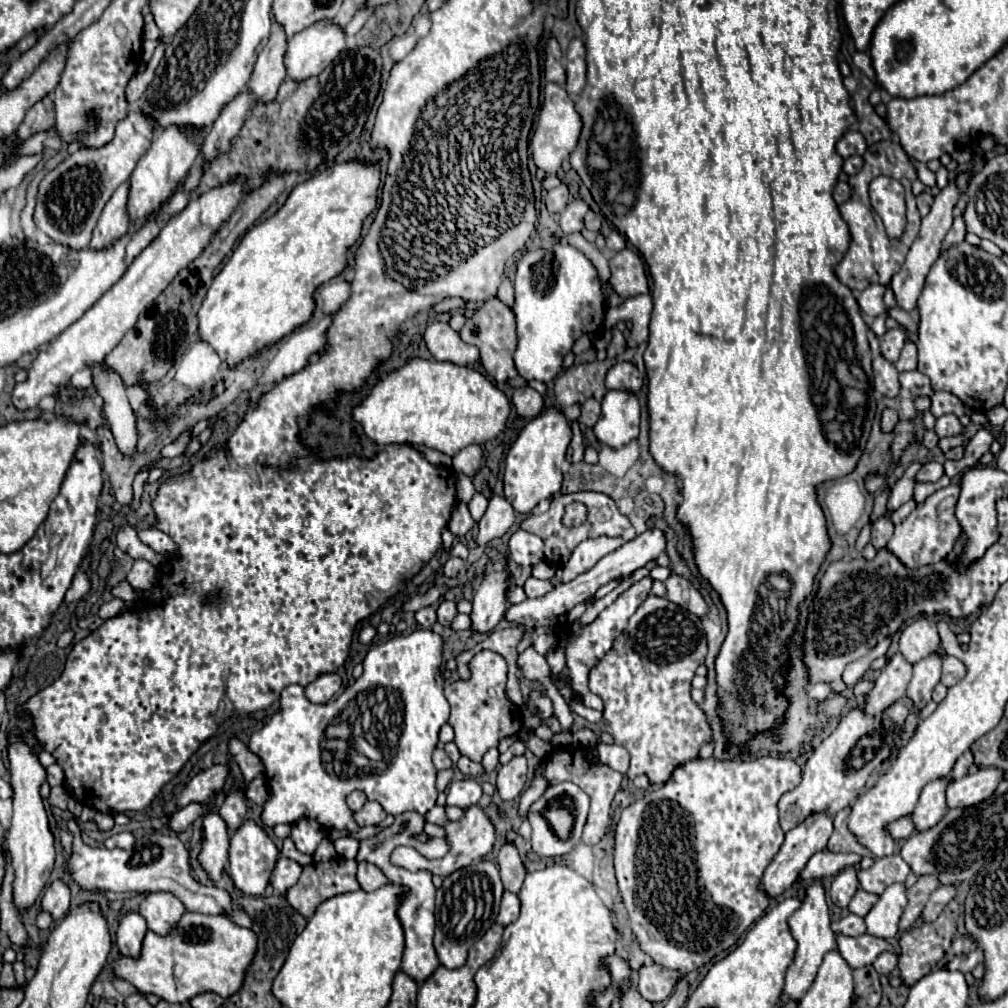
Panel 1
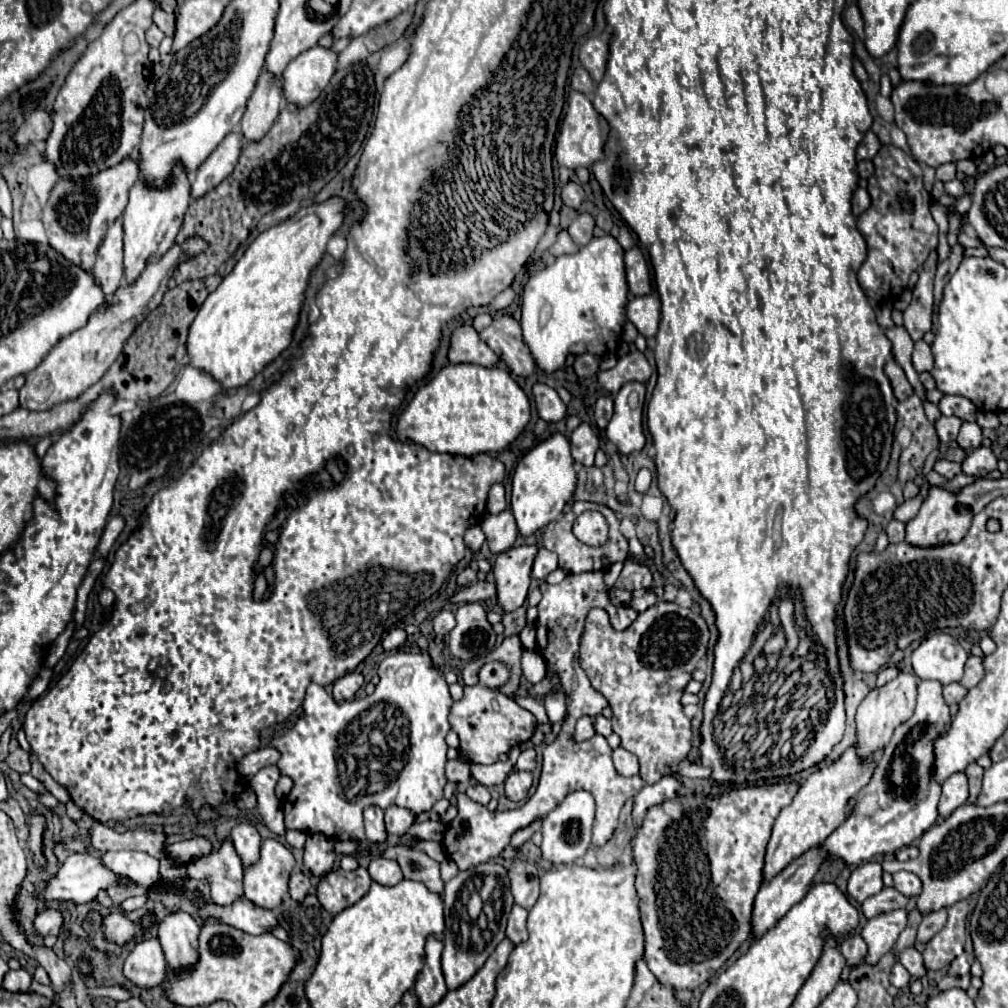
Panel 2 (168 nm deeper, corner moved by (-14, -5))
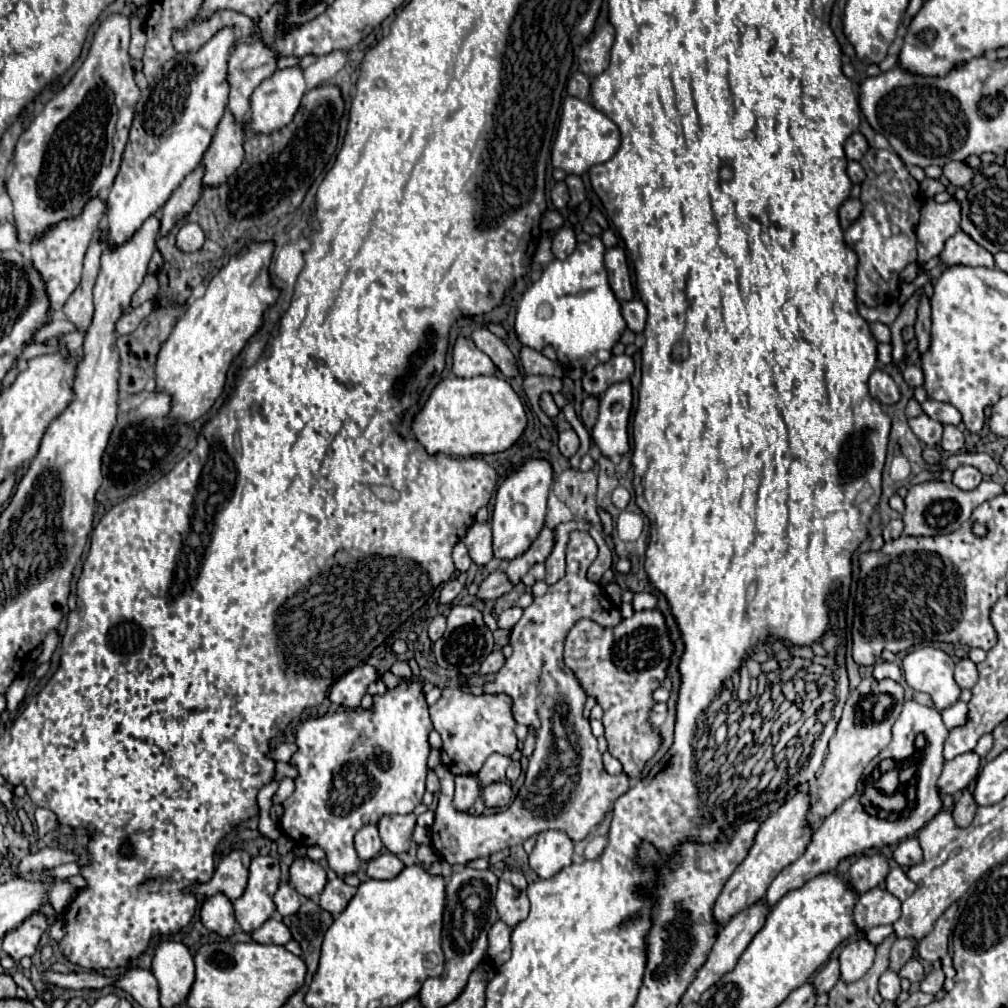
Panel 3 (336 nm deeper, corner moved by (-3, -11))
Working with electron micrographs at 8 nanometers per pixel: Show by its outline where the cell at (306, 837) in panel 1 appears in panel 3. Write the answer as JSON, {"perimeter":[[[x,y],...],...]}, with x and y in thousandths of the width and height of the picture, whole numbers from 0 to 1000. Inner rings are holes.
{"perimeter":[[[306,848],[294,850],[288,858],[288,876],[298,888],[312,890],[319,886],[323,878],[323,864]]]}

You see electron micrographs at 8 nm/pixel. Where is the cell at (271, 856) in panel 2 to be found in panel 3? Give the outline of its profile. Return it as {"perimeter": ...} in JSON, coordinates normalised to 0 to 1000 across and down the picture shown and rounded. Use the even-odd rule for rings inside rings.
{"perimeter":[[[254,848],[248,856],[248,872],[240,890],[232,894],[234,914],[244,926],[256,922],[274,904],[270,894],[278,876],[276,852]]]}

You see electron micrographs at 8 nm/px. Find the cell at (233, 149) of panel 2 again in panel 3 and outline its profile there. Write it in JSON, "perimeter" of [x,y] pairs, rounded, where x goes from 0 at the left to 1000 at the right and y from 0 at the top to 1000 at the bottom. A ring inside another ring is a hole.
{"perimeter":[[[196,164],[165,199],[159,215],[161,219],[159,233],[165,233],[175,223],[177,217],[183,217],[183,213],[190,209],[190,201],[194,201],[194,197],[198,197],[198,189],[202,189],[200,176],[202,176],[202,164]]]}

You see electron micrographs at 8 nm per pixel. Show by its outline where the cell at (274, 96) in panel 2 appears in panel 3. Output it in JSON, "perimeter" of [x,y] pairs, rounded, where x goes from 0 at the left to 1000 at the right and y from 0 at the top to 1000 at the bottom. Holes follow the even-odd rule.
{"perimeter":[[[230,110],[222,112],[220,120],[216,122],[210,144],[200,158],[204,166],[202,184],[216,186],[238,166],[242,158],[242,138],[244,138],[242,126],[244,120],[234,122],[234,118],[230,118]]]}

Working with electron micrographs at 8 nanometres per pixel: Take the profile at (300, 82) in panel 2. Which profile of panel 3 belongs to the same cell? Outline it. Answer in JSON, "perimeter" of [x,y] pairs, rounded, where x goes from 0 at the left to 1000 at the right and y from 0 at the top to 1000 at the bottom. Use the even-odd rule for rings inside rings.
{"perimeter":[[[296,64],[286,68],[276,68],[270,76],[262,78],[262,82],[258,82],[258,86],[250,92],[250,116],[244,126],[254,132],[270,132],[274,128],[284,126],[290,120],[292,112],[296,110],[302,92],[304,92],[302,70]]]}

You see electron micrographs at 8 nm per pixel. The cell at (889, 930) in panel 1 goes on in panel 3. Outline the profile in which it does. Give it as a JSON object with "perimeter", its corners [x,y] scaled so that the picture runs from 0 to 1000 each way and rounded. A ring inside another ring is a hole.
{"perimeter":[[[859,930],[841,936],[833,945],[835,973],[839,975],[851,973],[865,959],[867,947],[869,947],[869,938],[863,936]]]}

